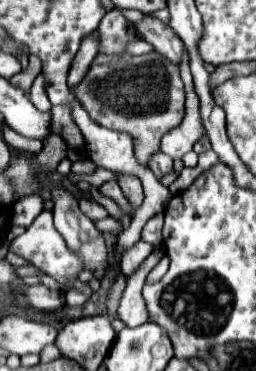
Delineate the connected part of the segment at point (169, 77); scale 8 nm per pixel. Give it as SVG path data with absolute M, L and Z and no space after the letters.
M157 52L145 56L127 54L119 56L119 60L111 60L111 56L95 56L91 70L75 88L75 96L91 120L133 136L135 156L141 164L147 164L149 152L159 150L163 134L179 126L185 116L185 92L179 68L163 60Z

